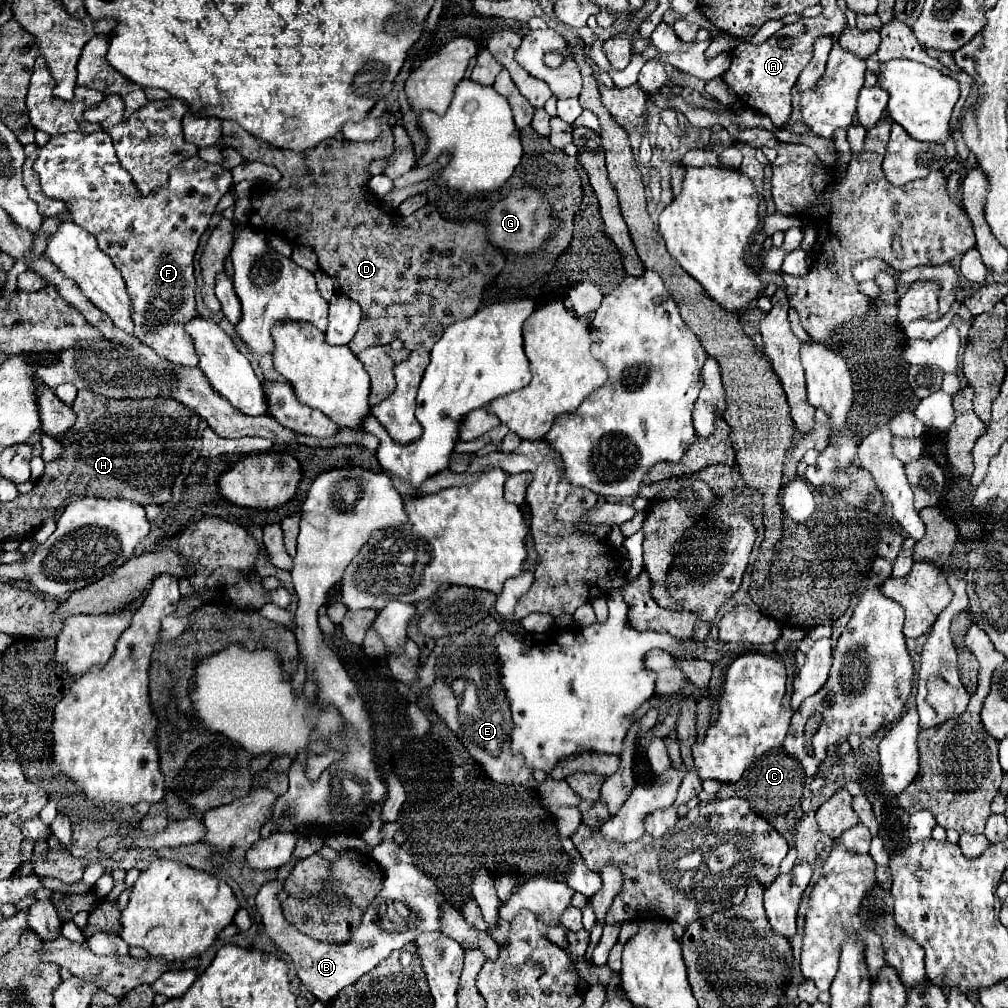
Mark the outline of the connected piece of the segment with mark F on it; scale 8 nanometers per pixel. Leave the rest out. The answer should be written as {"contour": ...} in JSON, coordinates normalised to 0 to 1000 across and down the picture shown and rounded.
{"contour":[[[102,129],[90,133],[66,131],[51,135],[51,139],[43,147],[39,147],[39,157],[33,167],[41,177],[43,190],[64,200],[72,220],[96,236],[98,246],[112,258],[112,262],[120,270],[126,282],[126,290],[132,298],[134,333],[166,359],[195,363],[189,335],[182,325],[184,319],[188,319],[195,312],[191,252],[195,248],[199,232],[207,224],[215,200],[231,185],[229,171],[217,163],[205,163],[197,155],[186,157],[178,165],[174,165],[174,169],[170,169],[166,187],[158,187],[146,194],[140,194],[138,190],[128,190],[128,173],[118,163],[110,135]]]}

